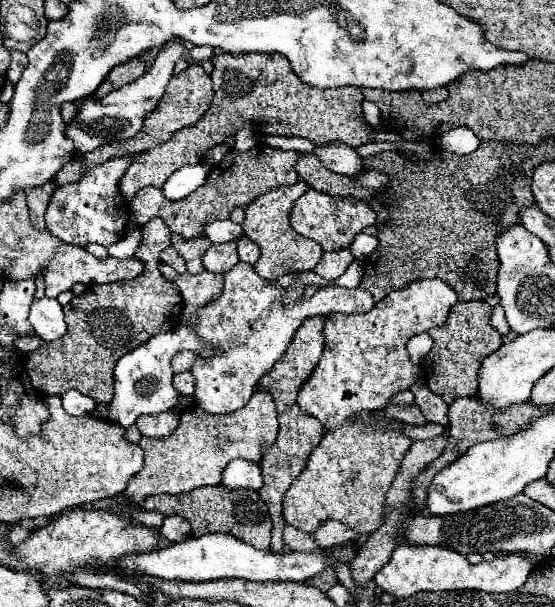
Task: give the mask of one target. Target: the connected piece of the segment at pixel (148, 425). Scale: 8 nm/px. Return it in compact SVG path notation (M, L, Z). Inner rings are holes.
M169 410L157 416L141 416L137 420L137 428L143 436L165 438L175 430L177 422L179 422L179 410Z

